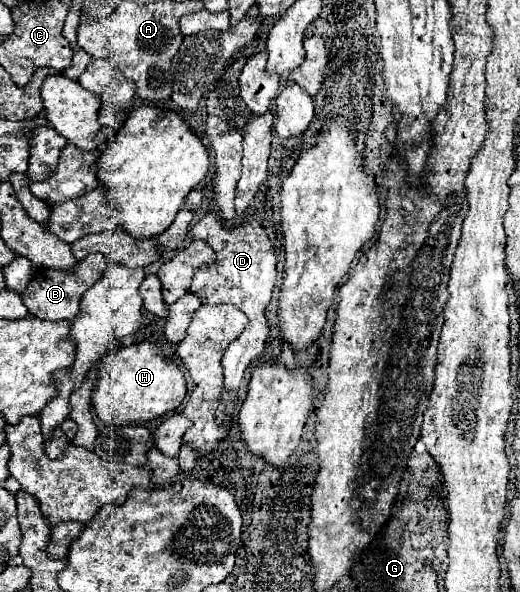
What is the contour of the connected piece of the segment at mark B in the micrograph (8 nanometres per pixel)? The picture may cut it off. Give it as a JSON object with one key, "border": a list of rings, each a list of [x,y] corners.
{"border":[[[91,254],[85,260],[79,262],[79,266],[75,268],[75,274],[63,274],[61,270],[43,270],[39,268],[35,272],[35,278],[31,280],[31,284],[27,286],[27,290],[23,292],[23,302],[29,308],[29,312],[41,320],[75,320],[81,312],[81,296],[91,288],[91,284],[95,284],[103,272],[107,270],[109,262],[103,254]]]}

